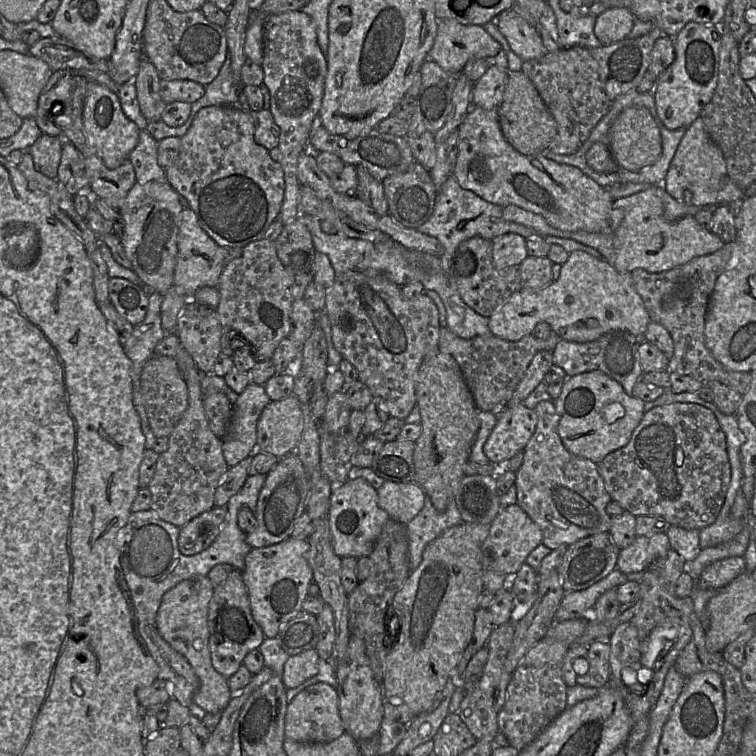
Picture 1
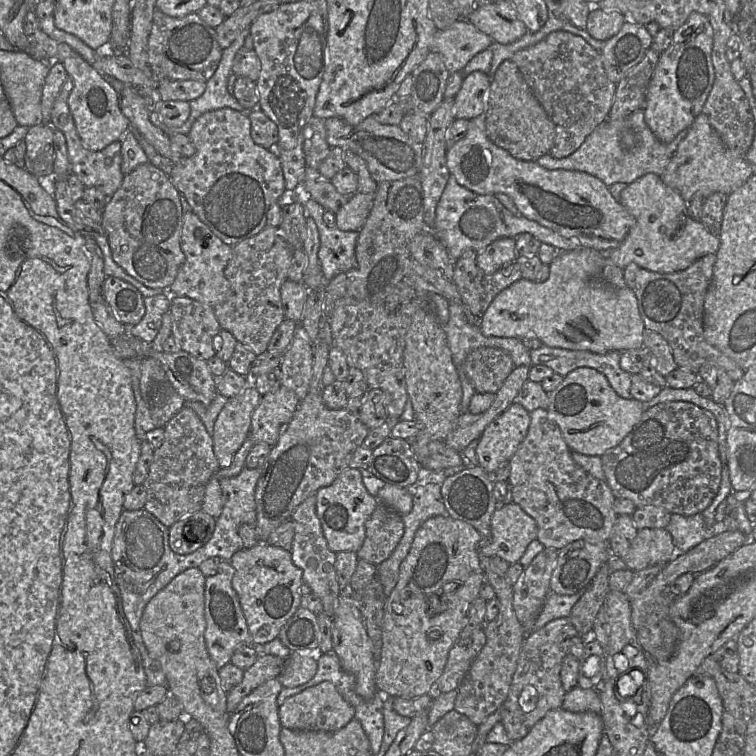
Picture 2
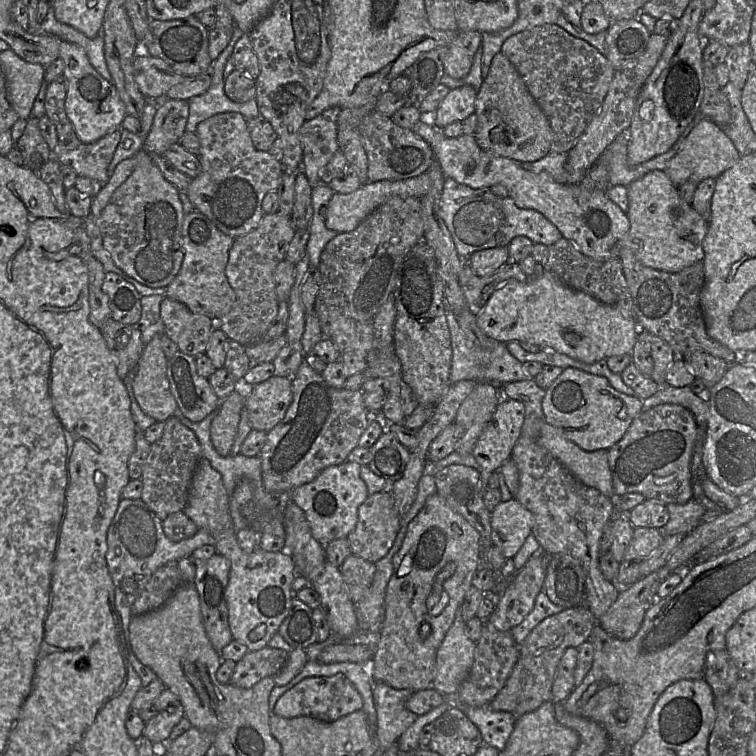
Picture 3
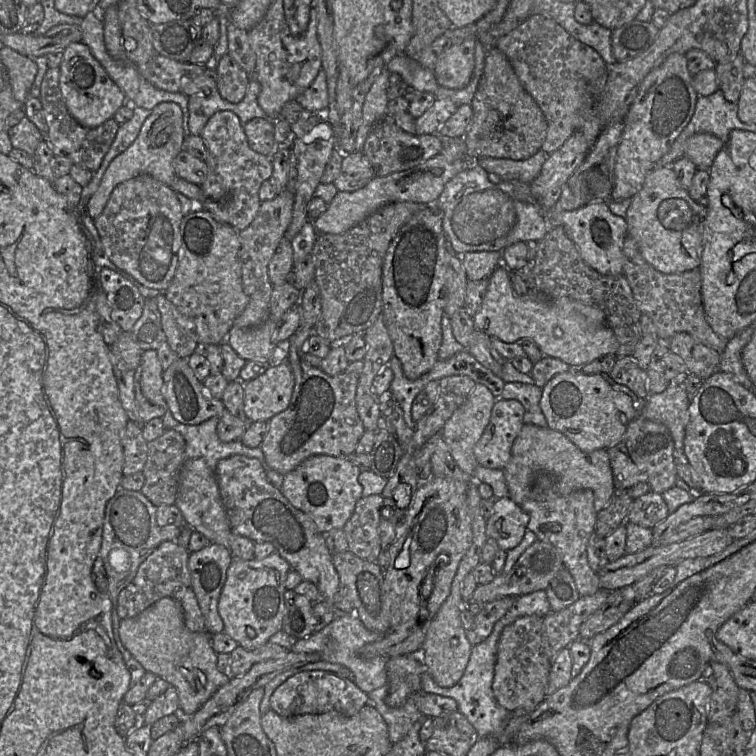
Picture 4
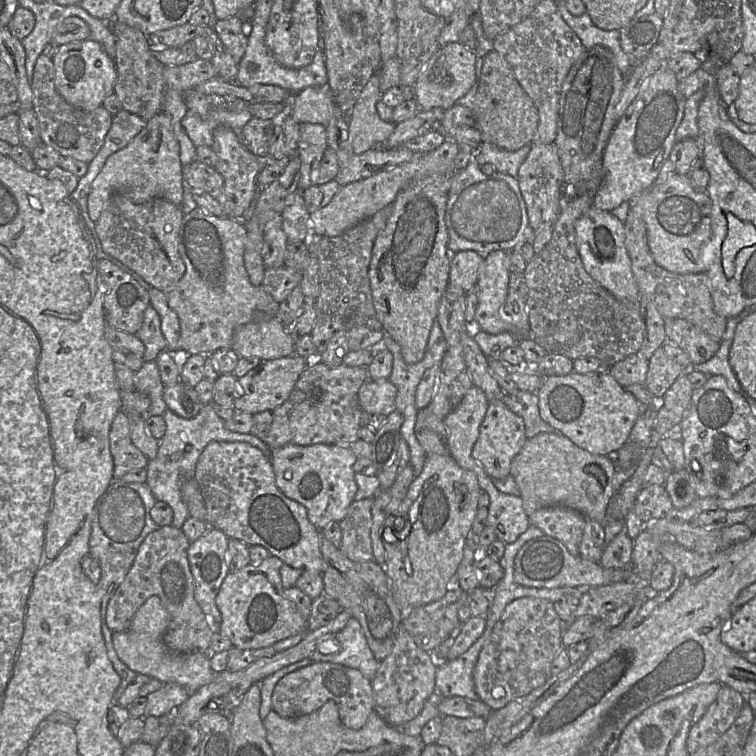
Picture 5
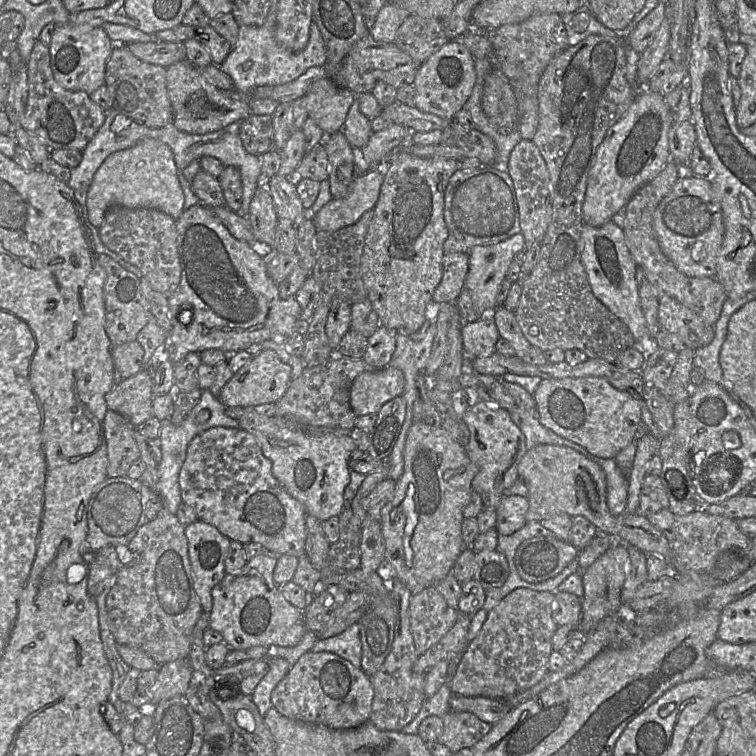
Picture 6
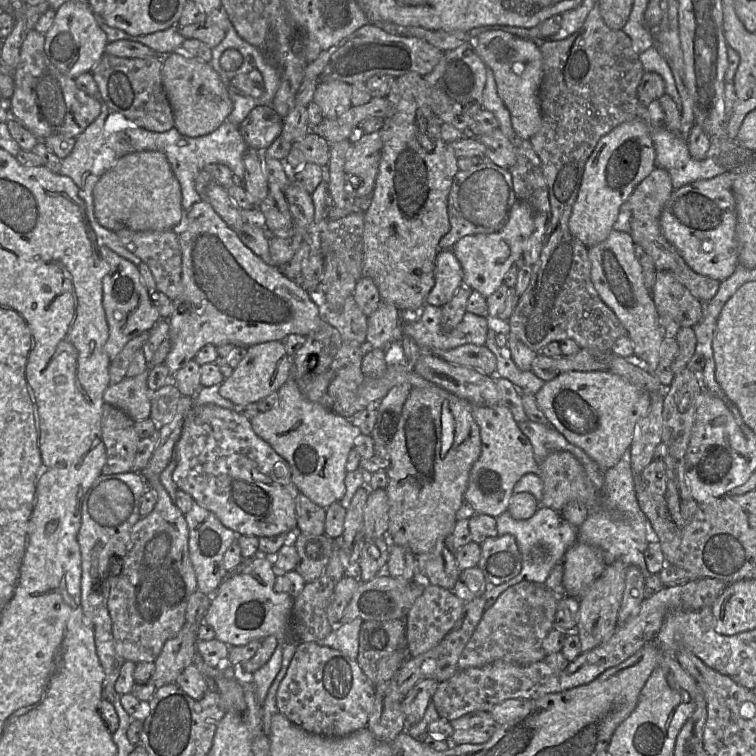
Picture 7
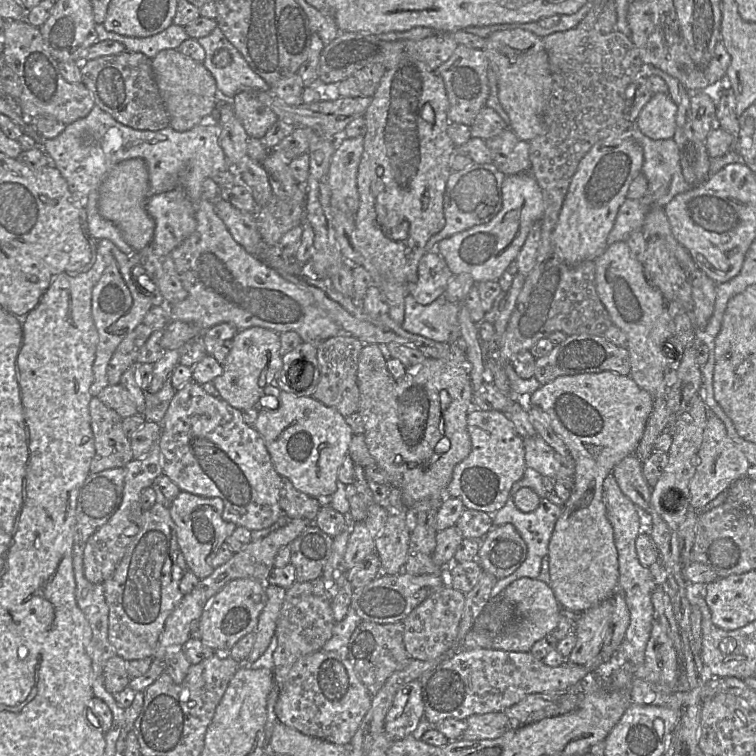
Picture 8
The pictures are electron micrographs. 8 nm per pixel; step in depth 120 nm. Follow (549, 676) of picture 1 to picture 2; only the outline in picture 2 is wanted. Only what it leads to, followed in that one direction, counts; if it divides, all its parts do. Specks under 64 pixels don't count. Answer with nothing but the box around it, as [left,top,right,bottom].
[501,617,584,742]

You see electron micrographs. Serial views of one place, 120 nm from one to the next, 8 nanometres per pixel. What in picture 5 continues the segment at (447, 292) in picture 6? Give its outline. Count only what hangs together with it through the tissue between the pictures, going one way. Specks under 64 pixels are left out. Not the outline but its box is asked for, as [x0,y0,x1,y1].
[448,250,483,292]

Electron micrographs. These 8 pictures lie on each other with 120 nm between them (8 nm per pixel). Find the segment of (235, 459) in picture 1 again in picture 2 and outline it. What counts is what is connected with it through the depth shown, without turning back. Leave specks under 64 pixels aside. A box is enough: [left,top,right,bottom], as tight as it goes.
[213,383,262,468]

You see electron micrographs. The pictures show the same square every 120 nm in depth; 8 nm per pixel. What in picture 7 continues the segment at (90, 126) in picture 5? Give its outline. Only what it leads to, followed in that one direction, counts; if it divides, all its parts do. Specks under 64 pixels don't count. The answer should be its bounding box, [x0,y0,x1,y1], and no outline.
[10,29,102,140]

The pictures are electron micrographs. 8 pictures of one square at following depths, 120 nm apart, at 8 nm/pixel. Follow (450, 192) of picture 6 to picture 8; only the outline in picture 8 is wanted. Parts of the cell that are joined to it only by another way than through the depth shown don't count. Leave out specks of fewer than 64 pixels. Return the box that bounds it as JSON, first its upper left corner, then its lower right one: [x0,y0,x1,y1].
[426,163,506,253]

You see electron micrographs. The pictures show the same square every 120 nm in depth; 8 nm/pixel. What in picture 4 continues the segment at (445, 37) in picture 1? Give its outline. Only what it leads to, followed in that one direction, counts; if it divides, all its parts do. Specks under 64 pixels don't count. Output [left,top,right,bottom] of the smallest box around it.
[433,35,476,89]

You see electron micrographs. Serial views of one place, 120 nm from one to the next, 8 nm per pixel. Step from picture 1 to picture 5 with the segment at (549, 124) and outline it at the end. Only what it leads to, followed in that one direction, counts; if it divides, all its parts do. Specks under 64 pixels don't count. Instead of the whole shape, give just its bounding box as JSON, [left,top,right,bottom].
[471,49,539,151]

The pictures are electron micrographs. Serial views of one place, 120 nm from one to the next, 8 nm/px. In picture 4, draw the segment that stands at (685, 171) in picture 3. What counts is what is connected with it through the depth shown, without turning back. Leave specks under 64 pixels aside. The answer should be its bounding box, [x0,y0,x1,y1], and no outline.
[684,133,724,170]

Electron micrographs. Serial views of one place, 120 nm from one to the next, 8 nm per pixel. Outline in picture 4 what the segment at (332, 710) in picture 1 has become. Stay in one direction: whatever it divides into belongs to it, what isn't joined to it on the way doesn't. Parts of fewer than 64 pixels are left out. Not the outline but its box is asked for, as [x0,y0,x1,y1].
[270,670,369,717]

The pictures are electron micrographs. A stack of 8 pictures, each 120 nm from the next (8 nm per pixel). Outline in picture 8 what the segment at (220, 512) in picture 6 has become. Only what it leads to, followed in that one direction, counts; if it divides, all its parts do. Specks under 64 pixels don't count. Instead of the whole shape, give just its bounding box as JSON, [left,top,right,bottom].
[158,380,284,531]

